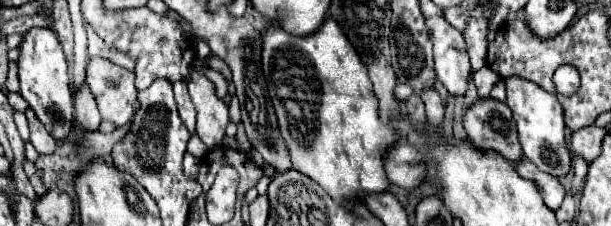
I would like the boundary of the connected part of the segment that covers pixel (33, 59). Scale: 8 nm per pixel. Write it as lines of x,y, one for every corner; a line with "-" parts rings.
30,28
24,34
22,44
18,46
18,74
20,74
20,94
30,104
30,108
38,114
38,120
46,126
46,130
54,136
54,140
62,140
74,118
74,98
68,86
66,74
66,58
62,52
62,44
52,28

